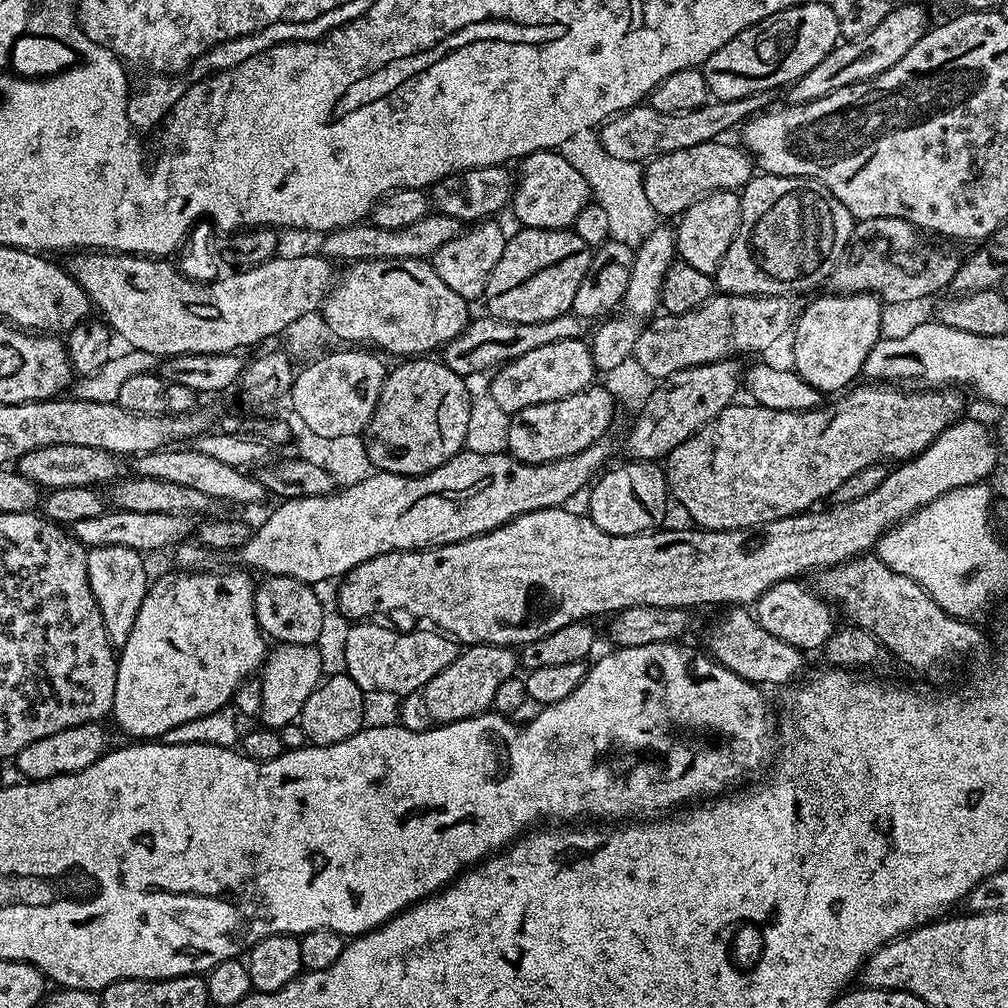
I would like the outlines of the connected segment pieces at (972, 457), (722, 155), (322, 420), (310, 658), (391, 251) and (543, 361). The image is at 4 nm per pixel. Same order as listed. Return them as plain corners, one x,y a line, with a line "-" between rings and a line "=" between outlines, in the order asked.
961,418
955,424
951,424
944,433
936,439
926,450
922,450
911,460
897,463
889,471
888,477
866,498
858,498
858,502
846,502
845,504
833,503
832,508
825,512
816,512
820,510
809,510
799,512
797,516
787,516
778,518
774,522
759,524
753,528
735,528
725,532
714,532
711,530
697,530
695,527
686,530
674,530
668,532
657,530
654,532
644,532
640,536
611,536
602,531
594,522
588,519
587,515
576,512
567,512
567,507
547,508
546,510
534,510
530,514
522,514
510,522
506,522
500,528
490,530
484,536
475,536
462,542
454,542
446,546
437,548
422,548
419,552
391,552
390,554
378,554
378,558
370,558
362,562
354,570
350,570
348,575
339,581
340,593
336,596
336,604
340,607
342,615
348,619
348,622
364,622
369,618
376,618
379,612
409,612
412,616
421,616
424,620
429,620
433,629
439,630
445,636
452,637
453,640
464,646
474,644
502,644
505,646
523,646
534,642
538,638
546,638
546,634
554,634
554,630
562,630
562,626
570,626
574,622
583,620
591,621
591,616
604,616
621,612
623,608
630,606
666,606
667,608
686,608
695,609
695,604
724,604
723,606
748,606
761,596
770,586
774,586
783,580
795,580
803,577
803,572
815,573
817,570
833,568
835,564
841,564
847,560
852,560
855,556
863,556
871,553
879,542
881,536
900,523
908,516
912,516
922,506
934,502
934,498
942,498
950,490
958,490
958,486
970,486
987,481
989,476
995,471
998,465
998,444
994,439
990,428
984,424
979,424
976,420
967,420
=
723,139
702,142
698,146
690,146
690,150
674,150
674,154
662,154
643,165
644,186
646,195
656,211
657,217
679,217
688,207
702,196
708,196
711,192
736,192
743,189
744,185
754,175
754,161
743,147
735,148
732,144
724,144
=
352,351
356,352
332,352
321,360
313,359
308,362
313,364
308,364
295,373
290,391
290,405
306,426
325,438
360,436
367,428
382,394
386,367
379,360
381,357
375,351
=
277,643
275,647
273,652
271,649
267,653
259,677
262,682
262,710
258,720
265,729
279,730
299,721
302,706
306,706
306,698
310,698
325,672
324,656
316,644
=
432,210
428,215
418,218
418,222
410,226
402,226
398,230
386,230
371,222
361,222
323,233
319,251
333,262
344,260
345,265
354,264
357,260
401,260
402,258
428,260
435,256
438,250
442,250
446,242
458,238
461,231
461,220
450,218
450,214
=
584,338
563,340
550,346
538,346
538,350
526,350
526,354
501,364
491,377
489,390
501,410
511,414
526,410
526,406
538,406
542,402
554,402
578,394
597,376
589,341

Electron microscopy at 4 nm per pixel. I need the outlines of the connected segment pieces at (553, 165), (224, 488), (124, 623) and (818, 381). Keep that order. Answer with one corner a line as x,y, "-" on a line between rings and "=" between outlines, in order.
556,150
532,152
523,157
524,173
514,180
510,212
513,212
525,228
562,228
571,229
578,214
593,199
586,180
570,166
=
169,446
158,452
143,452
135,457
134,464
137,476
158,478
162,482
178,482
178,486
191,486
202,494
210,494
213,502
230,500
234,504
256,504
266,496
262,482
255,475
242,468
226,466
226,462
209,458
190,446
=
98,546
88,549
86,570
90,578
90,590
98,602
98,610
113,645
122,646
126,638
130,638
130,630
134,630
134,618
138,618
142,598
146,598
148,593
150,575
144,560
145,557
130,550
130,546
=
849,292
847,294
827,294
812,300
804,308
804,313
797,315
794,320
794,336
796,341
792,344
791,367
810,386
814,386
822,394
828,392
843,393
853,383
852,379
864,371
866,354
882,338
880,332
880,308
882,301
879,296
871,292

